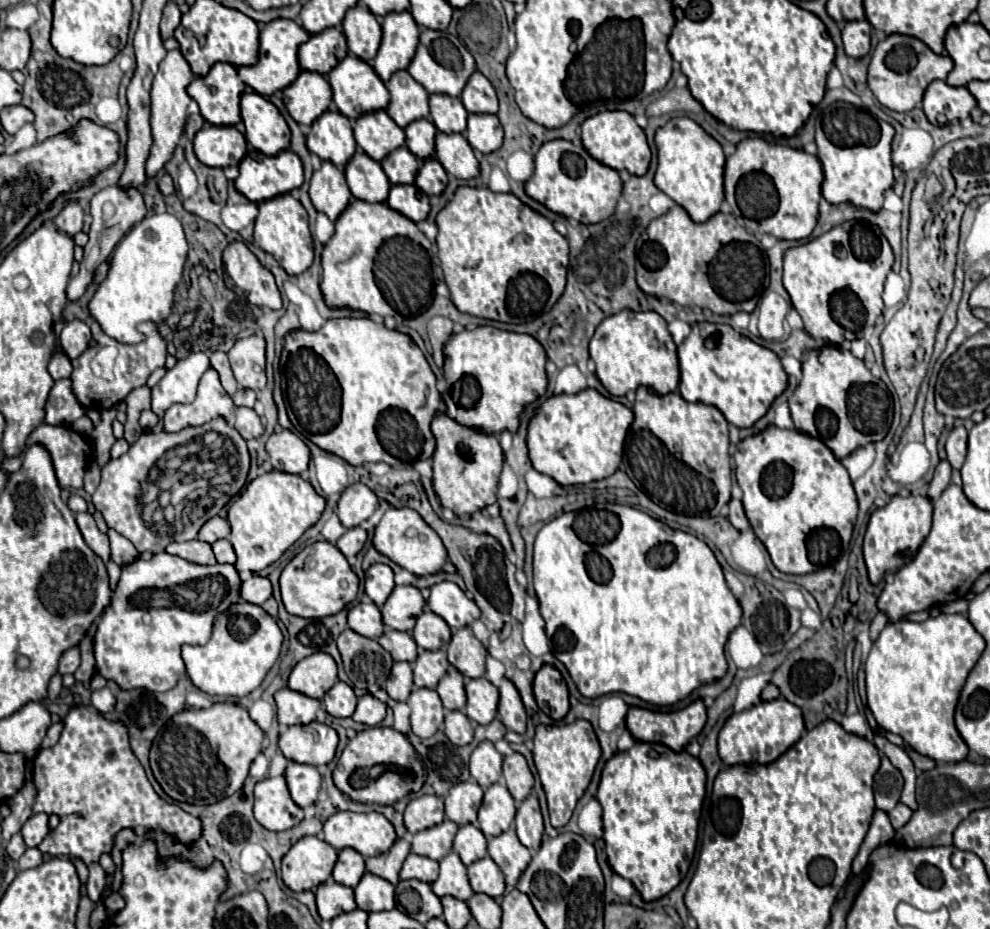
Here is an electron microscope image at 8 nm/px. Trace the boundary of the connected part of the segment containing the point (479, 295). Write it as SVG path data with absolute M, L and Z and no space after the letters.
M460 186L454 200L436 216L436 224L444 280L460 312L496 322L524 324L544 314L548 298L552 310L564 294L568 242L554 230L550 220L524 206L514 194Z

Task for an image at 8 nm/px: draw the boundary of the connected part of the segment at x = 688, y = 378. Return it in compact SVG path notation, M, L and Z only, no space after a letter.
M702 322L692 326L690 336L678 346L680 360L680 394L688 402L716 406L736 428L752 428L772 402L788 388L788 376L780 358L738 334L732 326Z

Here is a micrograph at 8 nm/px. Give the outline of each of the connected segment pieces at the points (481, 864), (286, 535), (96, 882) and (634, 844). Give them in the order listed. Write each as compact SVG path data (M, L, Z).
M490 856L472 862L468 866L468 878L474 892L484 892L492 898L504 894L504 874Z
M280 470L266 472L254 478L244 492L240 492L230 508L228 522L232 528L230 544L238 556L236 570L260 572L276 562L310 526L318 522L324 512L324 498L316 494L310 482L302 480L298 474L288 474Z
M92 864L92 868L88 868L88 870L90 870L88 884L86 884L86 888L88 888L88 898L94 900L94 902L98 902L102 890L104 890L104 886L106 886L106 874L104 874L102 866L98 866L98 864Z
M638 742L606 762L596 800L604 810L608 864L634 884L644 902L666 896L686 876L696 850L704 786L706 772L688 752L658 752L654 744Z

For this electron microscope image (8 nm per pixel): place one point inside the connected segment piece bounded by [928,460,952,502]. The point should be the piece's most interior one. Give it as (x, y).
(941, 479)

